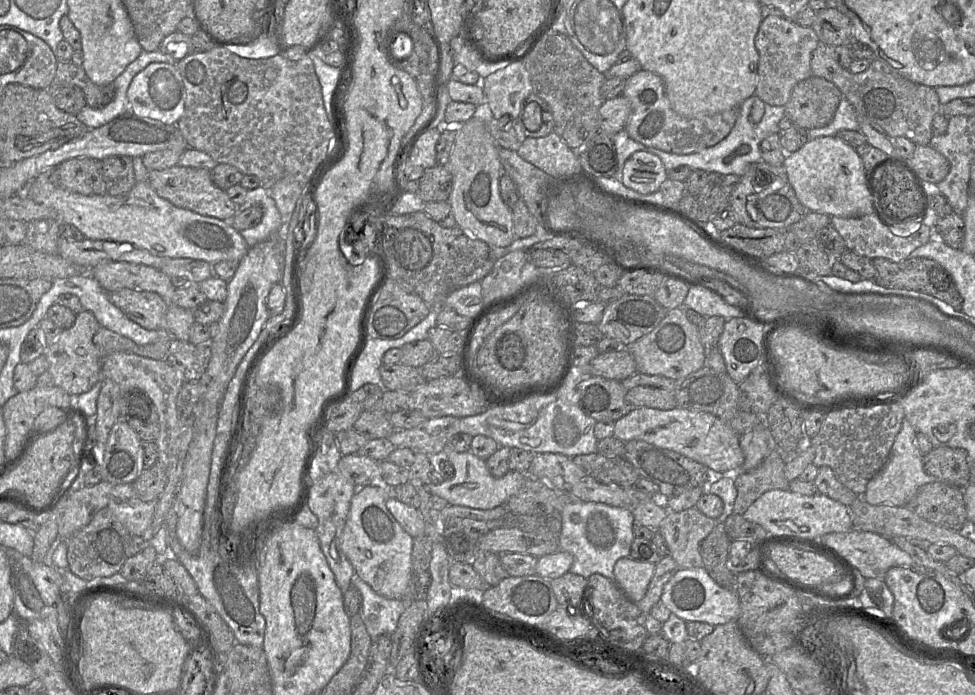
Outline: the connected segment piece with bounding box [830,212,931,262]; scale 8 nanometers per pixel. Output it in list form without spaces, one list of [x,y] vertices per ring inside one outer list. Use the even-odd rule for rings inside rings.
[[[876,212],[861,217],[830,216],[830,224],[844,239],[849,250],[869,259],[885,258],[893,262],[900,262],[910,257],[914,250],[925,245],[931,239],[929,213],[917,230],[905,235],[898,235],[889,230]]]

